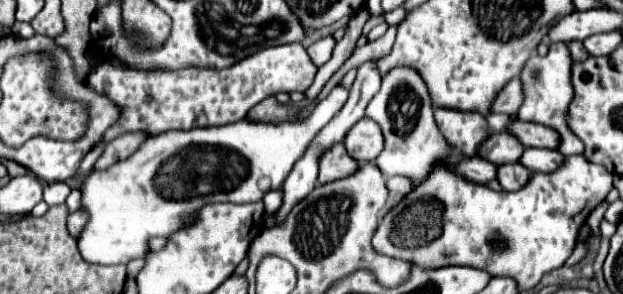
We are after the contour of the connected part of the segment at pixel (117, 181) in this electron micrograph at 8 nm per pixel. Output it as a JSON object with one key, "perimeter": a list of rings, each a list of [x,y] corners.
{"perimeter":[[[337,84],[325,100],[317,104],[313,114],[301,124],[249,124],[245,120],[209,126],[209,128],[191,128],[191,130],[167,130],[157,136],[149,136],[137,152],[129,158],[109,166],[107,170],[93,172],[81,192],[81,208],[89,212],[89,224],[79,236],[79,250],[83,258],[97,264],[127,264],[133,258],[143,258],[149,250],[147,240],[151,236],[167,238],[173,234],[173,226],[185,226],[187,218],[207,202],[233,202],[247,204],[261,200],[267,192],[279,190],[295,162],[305,154],[311,140],[317,132],[343,108],[347,102],[349,90]]]}

